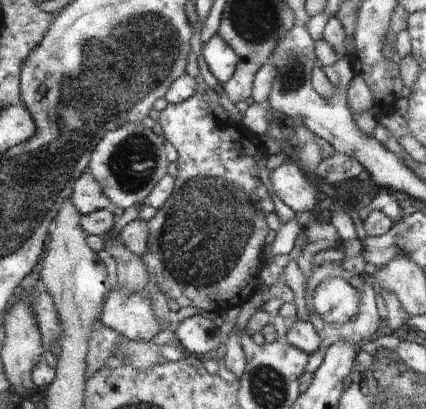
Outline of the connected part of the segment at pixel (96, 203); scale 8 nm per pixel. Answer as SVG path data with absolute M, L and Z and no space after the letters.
M85 173L76 180L72 201L79 208L81 215L94 211L108 210L113 207L111 199L100 185L99 180L91 173Z

